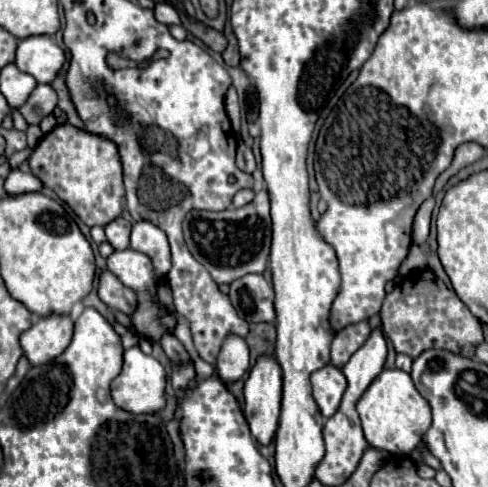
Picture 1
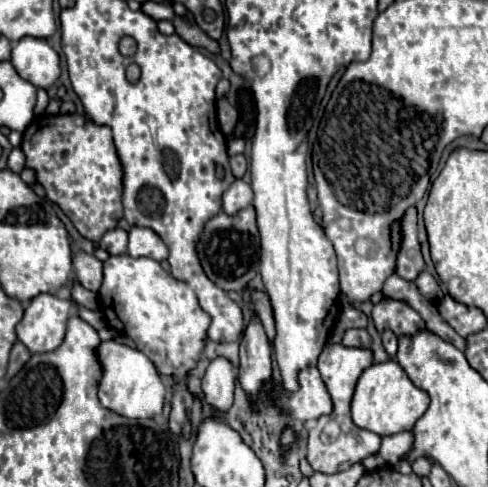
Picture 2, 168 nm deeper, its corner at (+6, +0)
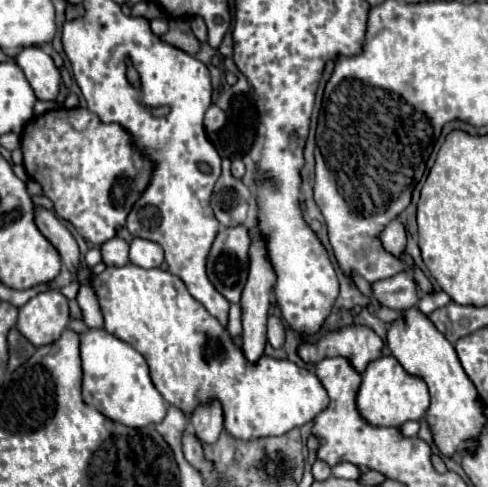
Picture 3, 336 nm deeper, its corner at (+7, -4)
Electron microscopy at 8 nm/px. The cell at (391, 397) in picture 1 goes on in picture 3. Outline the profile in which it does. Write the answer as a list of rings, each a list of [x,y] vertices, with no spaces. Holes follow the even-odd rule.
[[[384,356],[368,364],[366,372],[362,374],[362,384],[356,396],[356,406],[360,416],[378,428],[398,428],[408,420],[424,418],[430,406],[428,386],[422,378],[410,376],[404,372],[400,362],[394,356]]]

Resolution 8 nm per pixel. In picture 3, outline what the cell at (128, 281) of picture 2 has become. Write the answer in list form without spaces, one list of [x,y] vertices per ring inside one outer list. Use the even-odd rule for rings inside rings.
[[[134,264],[108,266],[102,274],[92,278],[92,288],[98,296],[100,310],[104,314],[106,332],[128,342],[146,358],[152,382],[156,390],[164,396],[164,400],[180,408],[182,412],[192,412],[198,404],[208,402],[210,398],[218,398],[224,406],[224,428],[234,438],[252,440],[258,436],[280,436],[292,428],[300,428],[306,422],[312,422],[330,404],[330,398],[316,374],[296,366],[290,360],[262,356],[260,362],[252,366],[244,358],[242,350],[232,342],[226,328],[222,328],[222,324],[216,318],[212,318],[198,300],[190,296],[186,284],[178,276],[162,268],[146,270]],[[208,340],[220,342],[220,352],[212,358],[206,356]]]

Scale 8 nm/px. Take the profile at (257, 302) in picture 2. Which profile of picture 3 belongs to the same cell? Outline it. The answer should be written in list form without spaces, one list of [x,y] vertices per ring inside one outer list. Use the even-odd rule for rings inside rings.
[[[270,314],[268,316],[268,342],[274,346],[274,348],[280,348],[284,344],[284,324],[280,322],[278,316]]]

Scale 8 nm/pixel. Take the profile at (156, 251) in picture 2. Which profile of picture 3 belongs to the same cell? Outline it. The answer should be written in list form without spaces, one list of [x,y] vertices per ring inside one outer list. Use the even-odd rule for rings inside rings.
[[[134,238],[130,242],[130,262],[140,268],[156,268],[164,262],[164,250],[152,240]]]

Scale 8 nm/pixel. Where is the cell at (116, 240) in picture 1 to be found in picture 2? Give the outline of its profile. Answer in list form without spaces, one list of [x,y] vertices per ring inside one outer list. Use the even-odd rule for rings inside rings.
[[[113,228],[103,234],[99,246],[107,250],[111,256],[121,256],[127,252],[127,232],[121,228]]]

